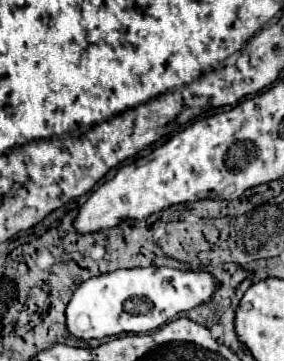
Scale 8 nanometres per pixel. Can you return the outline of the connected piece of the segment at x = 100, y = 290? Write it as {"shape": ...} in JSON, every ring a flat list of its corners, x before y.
{"shape":[[121,268,85,280,67,304,67,330,77,338,103,338,123,332,149,332,213,298,217,280,211,272,179,268]]}

